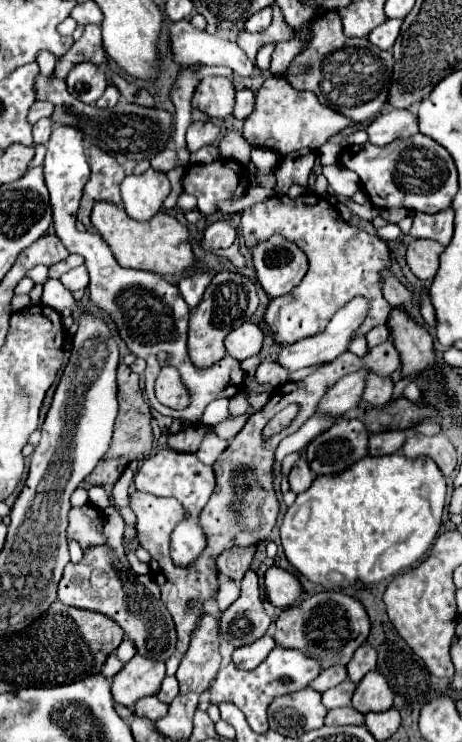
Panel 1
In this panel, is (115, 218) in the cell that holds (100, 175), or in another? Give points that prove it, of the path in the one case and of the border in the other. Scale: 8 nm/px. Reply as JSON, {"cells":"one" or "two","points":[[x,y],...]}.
{"cells":"two","points":[[95,231],[94,225],[91,223],[90,218],[95,203],[98,203],[99,201],[104,201],[119,206],[120,208],[123,207]]}

